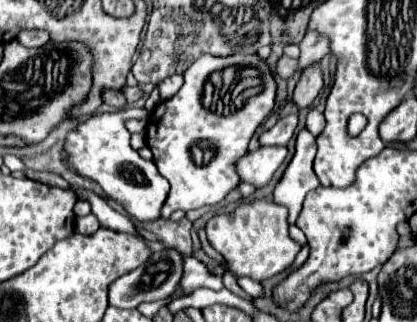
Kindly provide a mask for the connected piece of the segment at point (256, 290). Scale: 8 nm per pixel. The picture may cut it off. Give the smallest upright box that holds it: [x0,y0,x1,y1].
[237,277,263,299]

